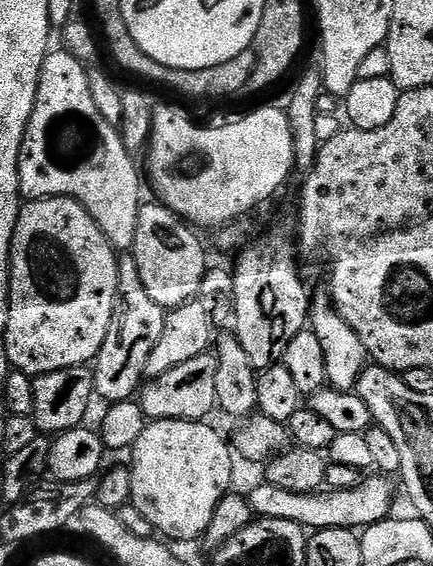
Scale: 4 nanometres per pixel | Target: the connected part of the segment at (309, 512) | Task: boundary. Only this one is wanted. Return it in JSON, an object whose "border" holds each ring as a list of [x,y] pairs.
{"border":[[[363,477],[361,484],[356,488],[347,490],[326,488],[317,494],[284,492],[284,488],[276,488],[276,484],[263,481],[262,486],[256,487],[251,494],[248,494],[248,501],[251,511],[259,518],[287,518],[314,532],[365,528],[383,522],[392,514],[390,505],[394,502],[394,490],[386,483],[389,481],[385,477],[374,477],[378,478]]]}

